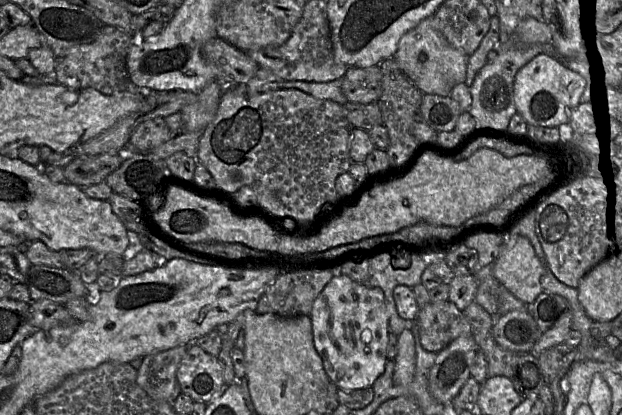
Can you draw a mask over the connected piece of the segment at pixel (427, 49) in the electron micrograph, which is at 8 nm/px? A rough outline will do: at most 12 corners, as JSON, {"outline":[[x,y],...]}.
{"outline":[[422,20],[394,58],[423,93],[450,96],[468,55]]}

